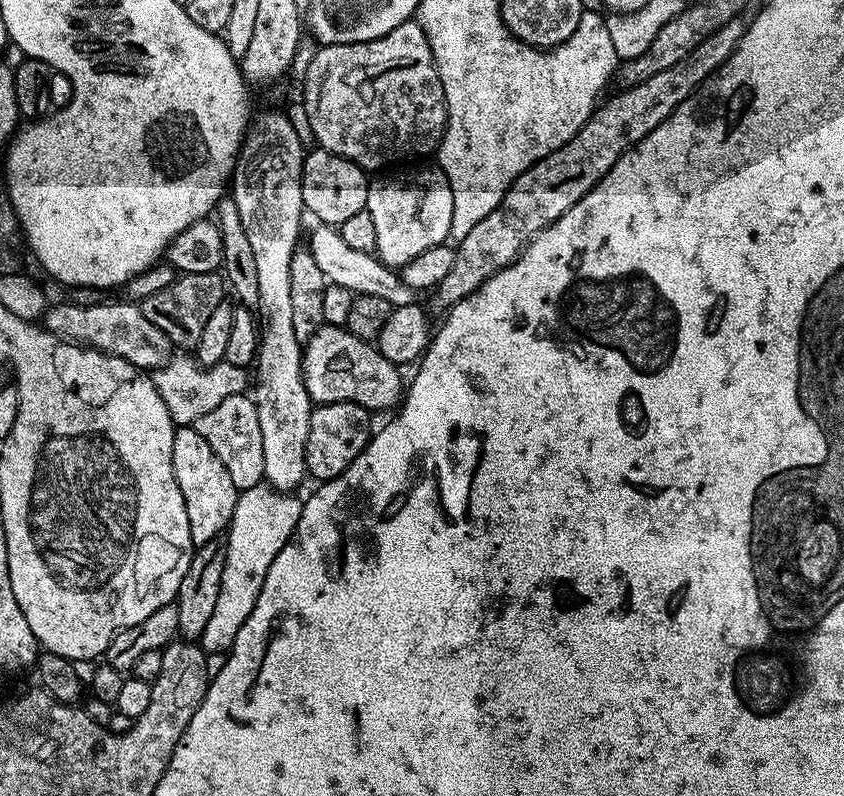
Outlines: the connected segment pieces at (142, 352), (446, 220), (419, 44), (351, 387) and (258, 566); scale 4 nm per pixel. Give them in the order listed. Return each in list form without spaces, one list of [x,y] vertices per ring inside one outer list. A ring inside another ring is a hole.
[[[139,303],[120,304],[62,304],[51,305],[42,317],[43,327],[60,340],[80,344],[83,348],[96,348],[111,356],[122,358],[141,370],[161,368],[174,355],[174,346],[154,322],[142,314]]]
[[[408,166],[405,172],[392,172],[396,170],[388,170],[375,180],[369,179],[368,182],[368,207],[367,212],[370,214],[371,220],[374,222],[376,256],[379,257],[381,263],[387,264],[393,270],[399,270],[404,267],[406,262],[410,262],[410,258],[418,258],[418,254],[422,254],[422,250],[430,250],[434,246],[445,243],[450,236],[450,218],[452,217],[452,191],[450,190],[450,182],[446,178],[446,174],[440,171],[439,167],[432,168],[412,168],[416,166]]]
[[[408,20],[377,40],[357,44],[326,44],[317,47],[314,58],[302,77],[302,101],[309,115],[312,139],[321,148],[338,154],[359,168],[384,170],[395,160],[412,162],[415,156],[428,156],[437,151],[444,128],[448,124],[448,111],[444,105],[442,82],[430,50],[430,42],[416,24]]]
[[[343,325],[320,327],[305,341],[301,356],[303,384],[315,405],[350,401],[377,414],[383,408],[395,409],[406,391],[406,380],[400,377],[397,364],[385,358],[375,343],[350,334]]]
[[[264,482],[245,488],[237,495],[236,509],[226,533],[226,566],[222,570],[218,603],[198,641],[205,653],[224,654],[231,649],[234,638],[238,638],[238,630],[242,630],[246,618],[250,618],[250,610],[254,610],[254,602],[258,602],[270,562],[278,558],[282,546],[286,546],[295,532],[303,509],[304,500],[301,497],[292,492],[279,492]]]

